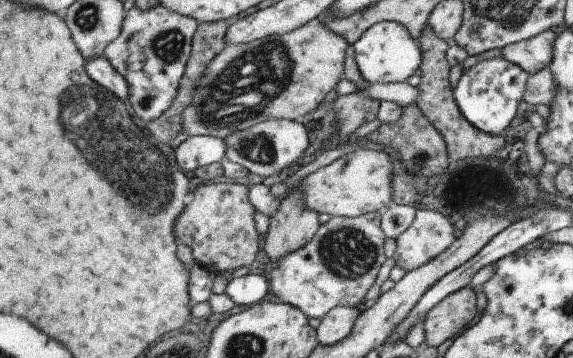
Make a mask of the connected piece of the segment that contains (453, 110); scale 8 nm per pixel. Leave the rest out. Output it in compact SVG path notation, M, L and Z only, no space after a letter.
M427 23L420 36L421 51L424 52L424 65L421 66L421 81L416 87L418 89L418 100L416 104L424 112L427 118L436 126L437 131L444 136L446 150L449 159L465 159L465 157L489 157L497 150L500 150L506 143L505 134L492 136L476 127L461 113L457 105L454 93L451 90L449 81L450 66L445 57L445 52L451 43L442 40Z

